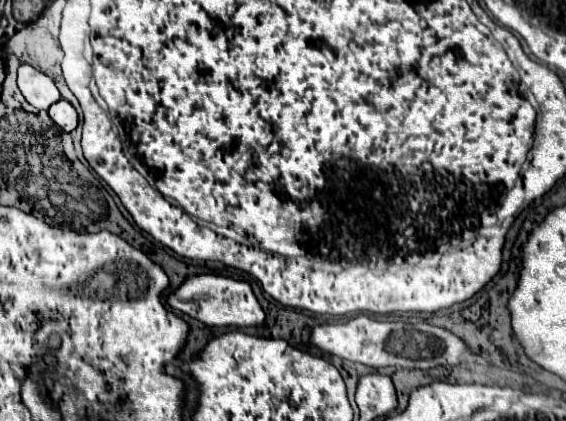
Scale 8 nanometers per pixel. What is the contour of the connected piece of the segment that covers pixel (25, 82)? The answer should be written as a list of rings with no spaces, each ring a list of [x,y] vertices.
[[[23,63],[17,73],[17,85],[23,93],[23,97],[37,109],[49,109],[55,101],[61,99],[59,89],[55,83],[39,69]]]

